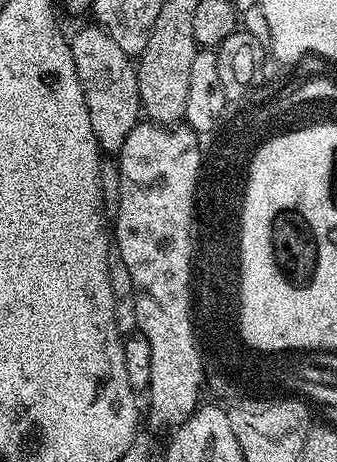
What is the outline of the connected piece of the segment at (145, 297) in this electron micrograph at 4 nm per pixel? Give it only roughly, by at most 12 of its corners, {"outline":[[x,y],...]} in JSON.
{"outline":[[137,122],[114,248],[150,342],[158,427],[196,411],[186,360],[201,137]]}

